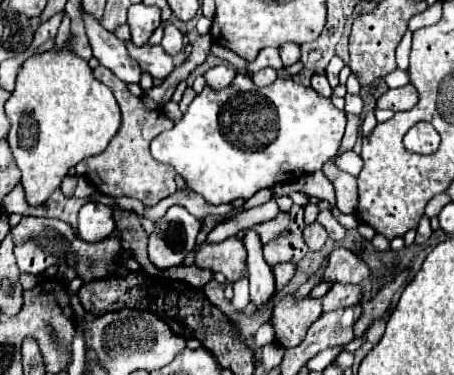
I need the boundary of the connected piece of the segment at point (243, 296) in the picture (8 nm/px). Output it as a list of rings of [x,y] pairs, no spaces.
[[[243,273],[231,287],[233,287],[233,297],[231,297],[229,303],[237,311],[243,311],[251,303],[251,299],[249,299],[249,277],[247,277],[247,273]]]

